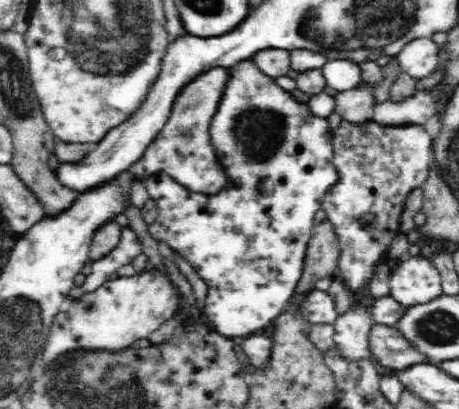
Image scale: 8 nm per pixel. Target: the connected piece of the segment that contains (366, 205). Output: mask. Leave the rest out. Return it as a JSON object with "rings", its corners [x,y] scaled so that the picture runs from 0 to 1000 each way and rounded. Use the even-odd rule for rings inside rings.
{"rings":[[[747,296],[730,318],[725,352],[725,406],[736,423],[734,443],[717,457],[706,477],[702,509],[712,533],[728,550],[736,579],[741,619],[734,658],[743,667],[743,689],[773,719],[784,736],[810,736],[804,716],[804,689],[813,680],[821,650],[843,636],[841,619],[852,592],[876,567],[871,531],[880,513],[882,484],[902,462],[917,460],[932,433],[935,396],[943,389],[941,335],[922,308],[878,306],[841,308],[800,296],[791,306],[773,306]]]}

